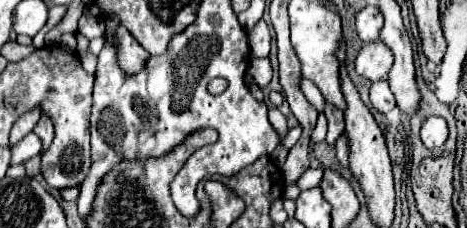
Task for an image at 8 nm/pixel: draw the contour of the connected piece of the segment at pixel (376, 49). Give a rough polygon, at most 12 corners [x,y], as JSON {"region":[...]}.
{"region":[[381,41],[365,43],[355,71],[369,81],[383,79],[393,53]]}

